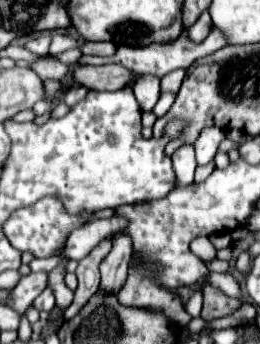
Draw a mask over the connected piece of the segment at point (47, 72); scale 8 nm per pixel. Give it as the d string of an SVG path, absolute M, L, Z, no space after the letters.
M42 60L42 62L32 64L32 70L34 70L38 76L42 76L42 78L60 80L60 78L68 72L68 66L64 66L64 64L58 62L58 60Z

